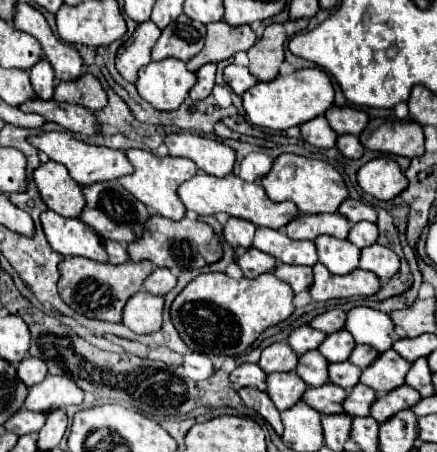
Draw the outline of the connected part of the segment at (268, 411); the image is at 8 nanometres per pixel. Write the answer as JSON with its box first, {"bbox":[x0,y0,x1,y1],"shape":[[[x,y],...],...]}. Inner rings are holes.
{"bbox":[239,388,283,436],"shape":[[[241,388],[239,396],[245,402],[245,406],[257,410],[273,426],[273,430],[279,436],[283,434],[283,424],[281,424],[281,418],[279,418],[279,410],[275,408],[275,404],[271,402],[271,398],[265,392],[261,392],[257,388]]]}

